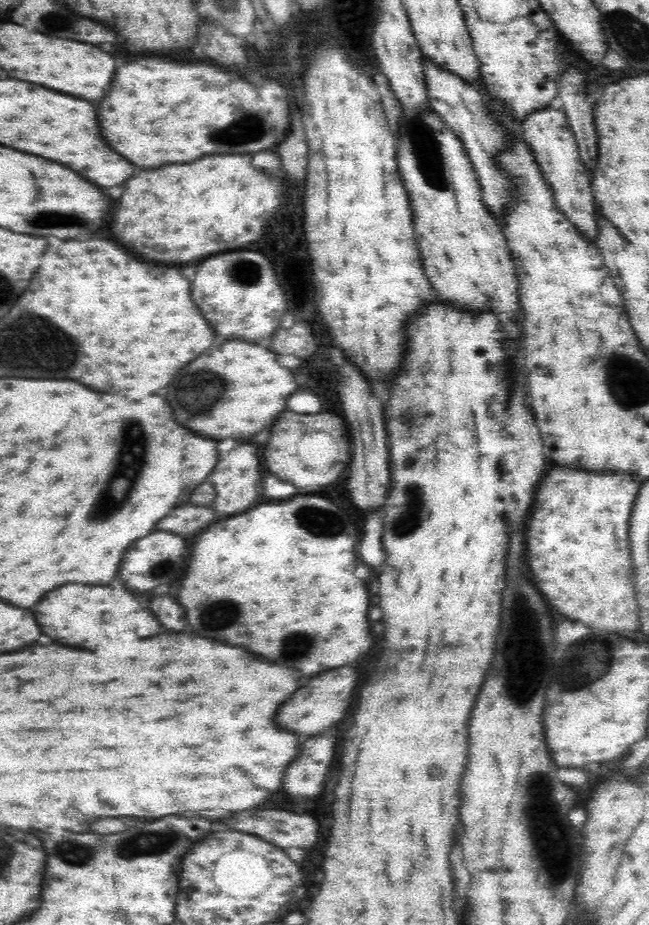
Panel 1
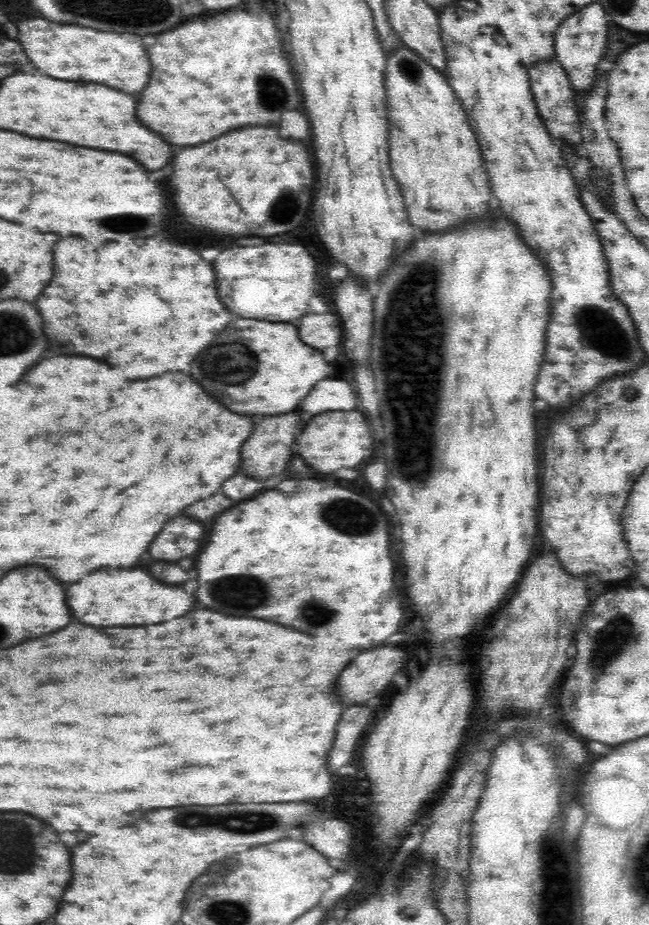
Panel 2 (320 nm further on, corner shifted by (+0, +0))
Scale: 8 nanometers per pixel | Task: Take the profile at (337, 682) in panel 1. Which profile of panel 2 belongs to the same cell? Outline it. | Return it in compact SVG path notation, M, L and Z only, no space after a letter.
M380 646L362 652L342 672L338 680L338 696L344 704L366 702L382 692L404 666L406 650L396 646Z

